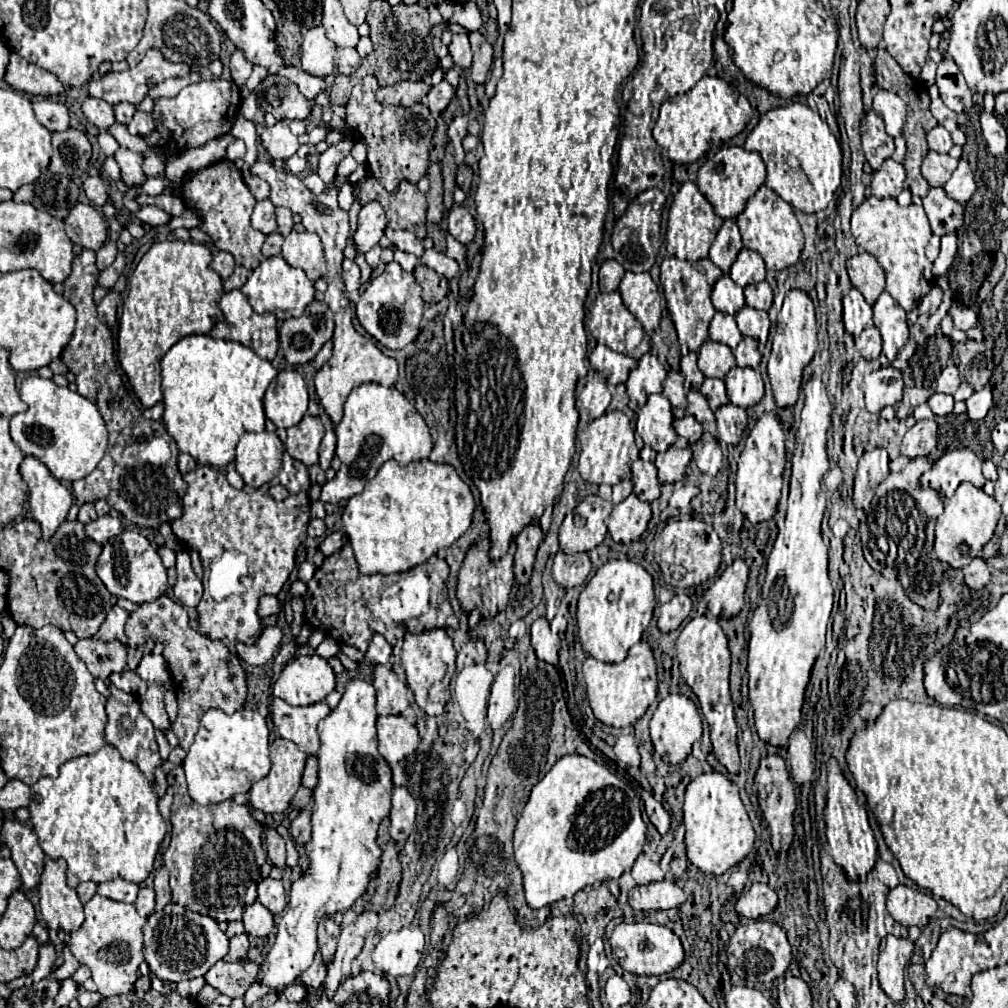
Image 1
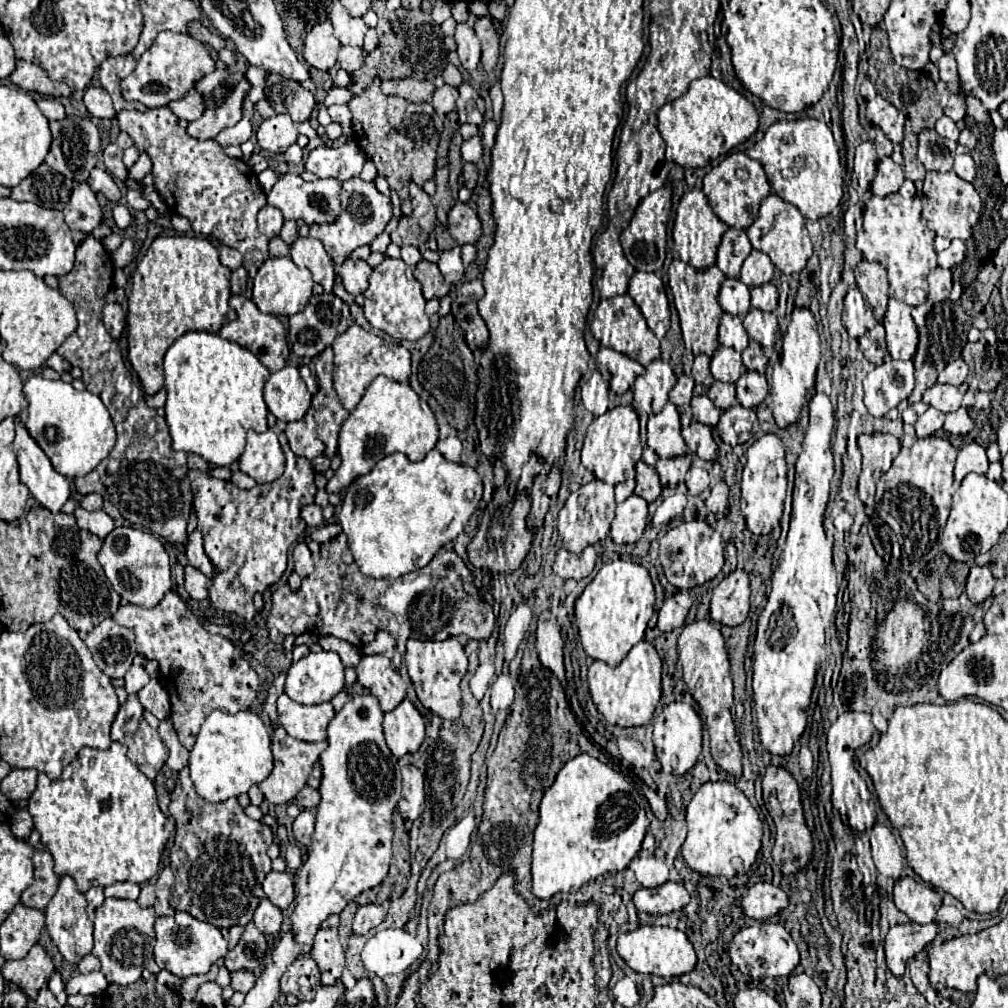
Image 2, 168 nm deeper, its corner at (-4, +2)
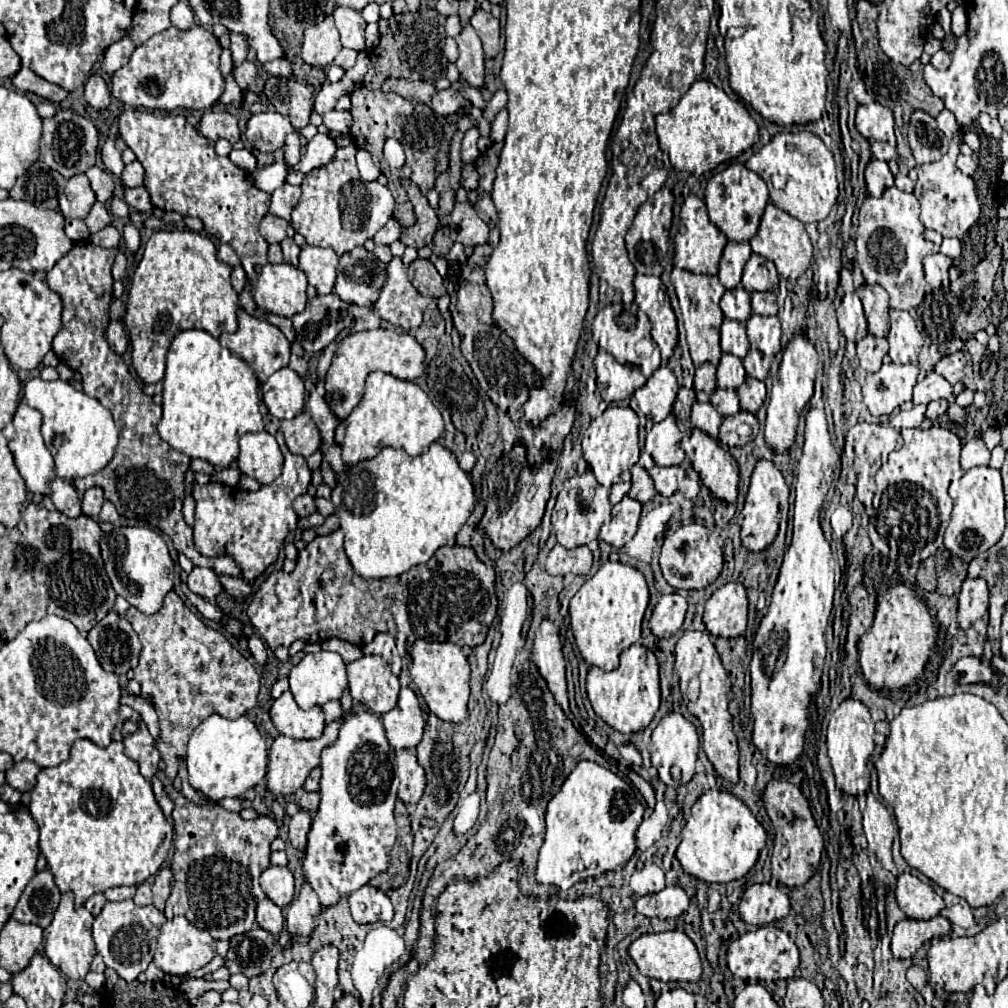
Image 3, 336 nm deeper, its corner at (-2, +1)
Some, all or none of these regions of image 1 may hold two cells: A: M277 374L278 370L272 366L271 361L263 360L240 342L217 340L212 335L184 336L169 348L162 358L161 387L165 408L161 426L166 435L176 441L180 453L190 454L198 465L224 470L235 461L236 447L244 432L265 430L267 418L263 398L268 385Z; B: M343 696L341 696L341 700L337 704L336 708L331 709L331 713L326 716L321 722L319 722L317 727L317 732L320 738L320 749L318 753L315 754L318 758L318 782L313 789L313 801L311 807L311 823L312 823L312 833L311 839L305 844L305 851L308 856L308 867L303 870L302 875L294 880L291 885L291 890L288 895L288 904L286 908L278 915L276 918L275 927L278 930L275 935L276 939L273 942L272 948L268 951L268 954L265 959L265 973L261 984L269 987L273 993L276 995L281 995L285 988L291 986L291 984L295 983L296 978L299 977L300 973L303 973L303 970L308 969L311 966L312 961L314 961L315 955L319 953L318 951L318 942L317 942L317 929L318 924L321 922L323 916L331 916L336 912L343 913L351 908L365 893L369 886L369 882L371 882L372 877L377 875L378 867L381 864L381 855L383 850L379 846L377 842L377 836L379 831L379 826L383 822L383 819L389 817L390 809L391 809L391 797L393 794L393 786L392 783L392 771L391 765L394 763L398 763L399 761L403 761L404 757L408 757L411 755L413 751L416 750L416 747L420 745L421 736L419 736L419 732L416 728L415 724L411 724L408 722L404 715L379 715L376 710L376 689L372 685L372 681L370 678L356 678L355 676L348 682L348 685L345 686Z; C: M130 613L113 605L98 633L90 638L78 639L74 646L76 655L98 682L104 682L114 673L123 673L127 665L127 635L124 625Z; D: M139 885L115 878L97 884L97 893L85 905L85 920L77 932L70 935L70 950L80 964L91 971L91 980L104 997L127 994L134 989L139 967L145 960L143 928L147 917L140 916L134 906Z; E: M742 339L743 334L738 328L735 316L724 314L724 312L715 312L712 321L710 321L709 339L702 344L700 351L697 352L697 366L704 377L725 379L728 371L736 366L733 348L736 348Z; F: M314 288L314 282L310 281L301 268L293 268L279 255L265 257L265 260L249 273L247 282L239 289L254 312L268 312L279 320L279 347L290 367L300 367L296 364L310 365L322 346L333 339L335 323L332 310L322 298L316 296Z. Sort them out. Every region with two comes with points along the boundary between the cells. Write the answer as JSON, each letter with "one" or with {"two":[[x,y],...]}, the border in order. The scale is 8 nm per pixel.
{"A":"one","B":{"two":[[378,714],[375,721],[378,741],[377,751],[390,765]]},"C":{"two":[[95,636],[104,641],[119,640],[126,645]]},"D":{"two":[[97,893],[118,901],[132,903]]},"E":{"two":[[708,339],[728,345],[732,349]]},"F":{"two":[[316,296],[299,315],[280,322]]}}

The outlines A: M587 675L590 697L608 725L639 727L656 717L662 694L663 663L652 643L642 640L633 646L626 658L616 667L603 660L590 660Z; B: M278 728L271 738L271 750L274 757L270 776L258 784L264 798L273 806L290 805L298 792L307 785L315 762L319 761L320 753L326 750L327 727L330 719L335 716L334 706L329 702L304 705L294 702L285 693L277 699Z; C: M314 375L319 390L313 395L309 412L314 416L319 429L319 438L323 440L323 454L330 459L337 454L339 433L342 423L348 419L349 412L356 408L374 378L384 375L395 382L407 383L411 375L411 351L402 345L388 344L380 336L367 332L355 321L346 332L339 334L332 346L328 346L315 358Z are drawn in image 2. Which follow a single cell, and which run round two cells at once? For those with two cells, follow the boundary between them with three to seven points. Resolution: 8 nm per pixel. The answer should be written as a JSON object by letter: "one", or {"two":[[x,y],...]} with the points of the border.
{"A":"one","B":{"two":[[279,725],[291,737],[304,741],[326,740]]},"C":{"two":[[331,346],[334,354],[331,385],[341,405],[348,413]]}}

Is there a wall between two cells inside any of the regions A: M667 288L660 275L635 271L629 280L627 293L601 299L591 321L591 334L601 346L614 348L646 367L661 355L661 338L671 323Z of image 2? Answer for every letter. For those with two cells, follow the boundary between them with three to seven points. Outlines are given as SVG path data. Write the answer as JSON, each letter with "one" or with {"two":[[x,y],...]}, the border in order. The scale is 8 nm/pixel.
{"A":{"two":[[627,292],[643,315],[647,327],[659,339]]}}

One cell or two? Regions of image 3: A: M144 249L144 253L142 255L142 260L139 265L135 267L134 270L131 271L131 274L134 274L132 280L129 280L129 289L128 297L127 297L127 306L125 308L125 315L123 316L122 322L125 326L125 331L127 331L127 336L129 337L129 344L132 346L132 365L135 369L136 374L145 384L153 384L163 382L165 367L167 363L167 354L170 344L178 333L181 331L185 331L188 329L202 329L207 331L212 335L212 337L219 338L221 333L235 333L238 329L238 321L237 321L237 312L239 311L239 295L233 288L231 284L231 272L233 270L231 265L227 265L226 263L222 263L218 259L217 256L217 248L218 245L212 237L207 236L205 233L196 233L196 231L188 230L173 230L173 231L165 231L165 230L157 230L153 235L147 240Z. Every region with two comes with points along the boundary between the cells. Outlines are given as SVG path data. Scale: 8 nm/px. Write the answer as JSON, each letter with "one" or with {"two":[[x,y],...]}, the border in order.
{"A":"one"}

